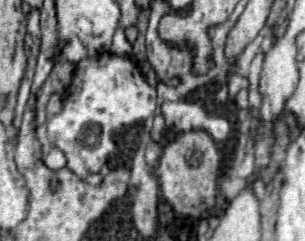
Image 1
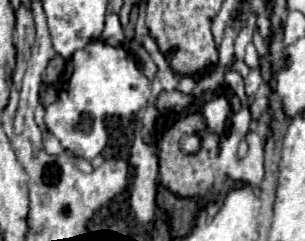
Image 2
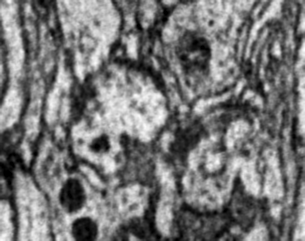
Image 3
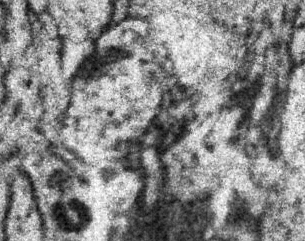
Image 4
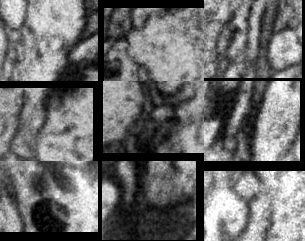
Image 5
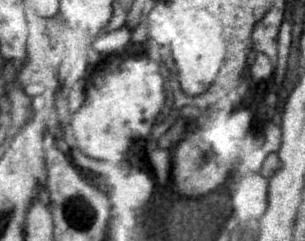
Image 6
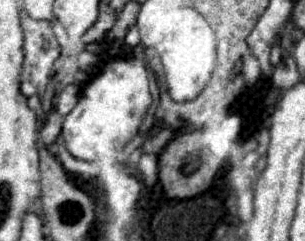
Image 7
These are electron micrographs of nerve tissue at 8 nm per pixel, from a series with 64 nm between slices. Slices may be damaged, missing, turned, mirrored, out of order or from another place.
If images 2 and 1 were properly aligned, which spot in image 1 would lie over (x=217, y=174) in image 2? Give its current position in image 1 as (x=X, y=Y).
(x=220, y=190)

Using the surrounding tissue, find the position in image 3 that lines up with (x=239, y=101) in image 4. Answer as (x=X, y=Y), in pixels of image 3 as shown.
(x=251, y=104)

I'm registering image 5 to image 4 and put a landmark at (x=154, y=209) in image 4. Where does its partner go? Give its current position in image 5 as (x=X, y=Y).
(x=131, y=217)

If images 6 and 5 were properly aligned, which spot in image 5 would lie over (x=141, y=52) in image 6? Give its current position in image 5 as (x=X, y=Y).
(x=116, y=72)

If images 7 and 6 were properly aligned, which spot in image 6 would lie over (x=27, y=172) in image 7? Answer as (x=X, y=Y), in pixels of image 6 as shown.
(x=37, y=171)

